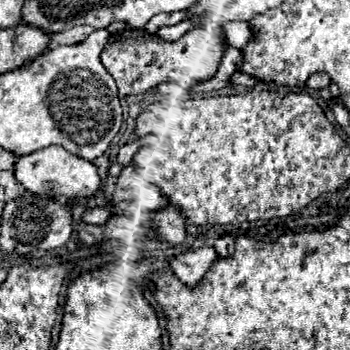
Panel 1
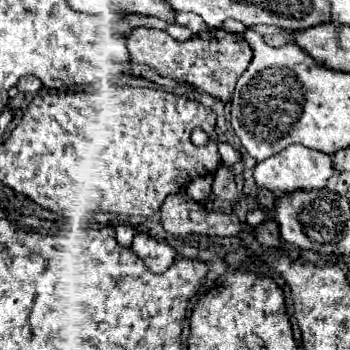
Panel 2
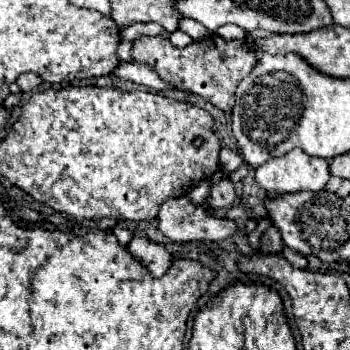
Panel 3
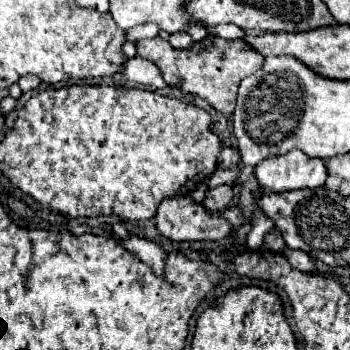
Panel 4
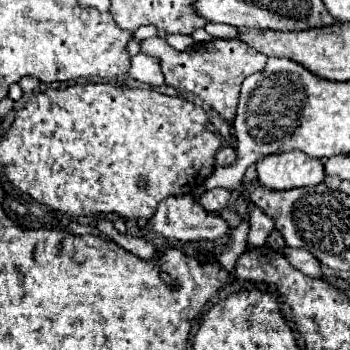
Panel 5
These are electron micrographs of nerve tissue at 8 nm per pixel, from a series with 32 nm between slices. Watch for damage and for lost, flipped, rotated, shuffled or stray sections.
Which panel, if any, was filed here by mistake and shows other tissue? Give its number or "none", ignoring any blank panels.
none

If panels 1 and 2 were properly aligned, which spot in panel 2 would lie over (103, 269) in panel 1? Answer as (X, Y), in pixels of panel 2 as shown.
(248, 268)

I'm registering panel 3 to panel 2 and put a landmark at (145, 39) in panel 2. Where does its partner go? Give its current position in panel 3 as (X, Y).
(145, 44)

